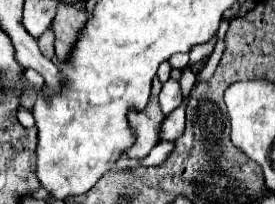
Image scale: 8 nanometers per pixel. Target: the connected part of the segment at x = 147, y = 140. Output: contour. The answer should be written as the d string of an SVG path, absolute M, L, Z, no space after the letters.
M154 78L152 82L152 98L144 110L130 110L128 122L134 130L134 144L126 150L130 158L144 158L148 152L158 144L158 126L164 120L164 114L160 110L158 94L160 94L160 80Z

